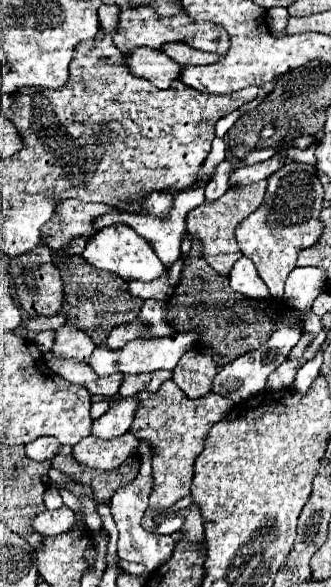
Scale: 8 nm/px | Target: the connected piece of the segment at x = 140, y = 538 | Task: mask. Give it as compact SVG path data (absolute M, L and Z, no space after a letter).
M140 443L140 455L142 455L142 467L140 467L140 473L138 477L128 483L126 487L118 489L114 493L114 497L110 499L110 509L112 509L112 517L116 521L116 527L120 531L120 539L118 539L118 557L124 559L124 561L132 561L132 563L142 563L144 567L148 567L150 571L158 569L160 565L164 565L174 547L176 547L176 541L172 537L162 537L162 535L156 535L156 533L150 533L146 531L140 521L148 509L148 497L152 493L152 487L154 487L154 479L152 479L152 457L154 457L154 451L148 443Z

